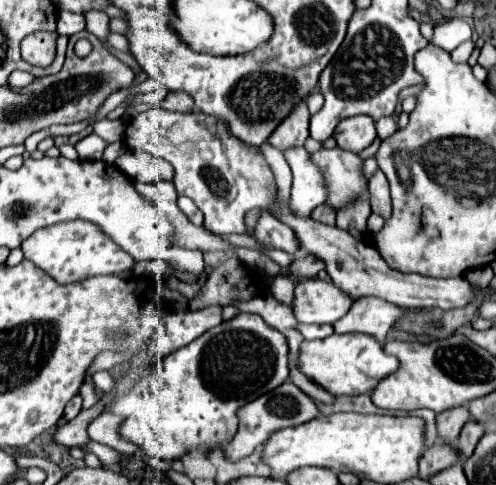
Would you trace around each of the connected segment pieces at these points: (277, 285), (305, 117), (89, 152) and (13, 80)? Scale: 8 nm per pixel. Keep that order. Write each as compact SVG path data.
M275 276L273 284L271 284L271 294L285 306L293 308L293 298L295 298L295 282L289 276Z
M303 102L299 104L299 108L295 108L295 112L287 120L283 120L283 124L279 124L279 128L271 134L269 144L285 152L289 148L303 146L307 138L309 138L309 110L307 104Z
M89 134L75 144L81 160L101 160L105 146L107 146L107 142L103 138L99 138L97 134Z
M15 70L15 72L9 76L9 86L11 86L11 88L23 88L23 86L27 86L31 80L33 80L33 76L31 76L29 72Z

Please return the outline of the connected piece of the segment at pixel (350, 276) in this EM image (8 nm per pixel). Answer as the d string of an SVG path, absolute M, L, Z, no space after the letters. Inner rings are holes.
M275 194L267 202L265 210L295 232L299 250L325 262L325 270L331 276L333 284L343 288L345 292L351 292L355 300L361 296L375 296L375 298L387 300L403 308L441 308L441 310L463 308L473 300L473 286L465 278L463 280L453 280L453 278L439 280L439 278L429 278L421 274L395 272L393 268L387 266L387 262L381 258L381 254L371 244L357 240L347 230L341 230L337 226L327 226L323 222L313 220L311 216L295 214L291 210L291 202L279 200L279 194Z

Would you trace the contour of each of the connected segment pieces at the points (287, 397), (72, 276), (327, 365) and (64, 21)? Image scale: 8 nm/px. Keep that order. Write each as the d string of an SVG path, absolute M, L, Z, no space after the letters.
M285 382L279 388L271 390L265 396L259 396L257 400L253 400L251 404L245 404L239 410L239 432L235 434L235 438L231 440L231 444L227 444L225 458L229 462L237 462L241 458L247 458L247 456L251 456L255 452L257 446L261 446L261 444L267 442L267 436L271 436L271 432L275 432L279 428L303 424L307 420L313 420L317 414L319 414L317 402L311 396L307 396L305 392L301 392L295 384Z
M67 222L43 228L35 232L35 236L29 236L29 240L25 240L21 244L21 250L25 260L33 262L59 284L73 284L91 276L107 274L107 236L103 236L103 232L95 228L95 224Z
M331 334L329 338L301 344L299 370L335 396L355 396L373 392L383 378L399 370L399 360L387 354L383 342L371 334Z
M61 12L59 14L59 24L57 24L57 32L71 36L85 30L85 16L81 14L71 14L71 12Z

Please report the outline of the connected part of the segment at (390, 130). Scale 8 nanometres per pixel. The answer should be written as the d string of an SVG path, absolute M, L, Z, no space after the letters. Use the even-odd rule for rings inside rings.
M387 116L387 118L381 118L381 120L377 122L379 140L385 140L385 138L389 138L391 134L395 134L395 130L397 130L397 122L395 122L391 116Z

